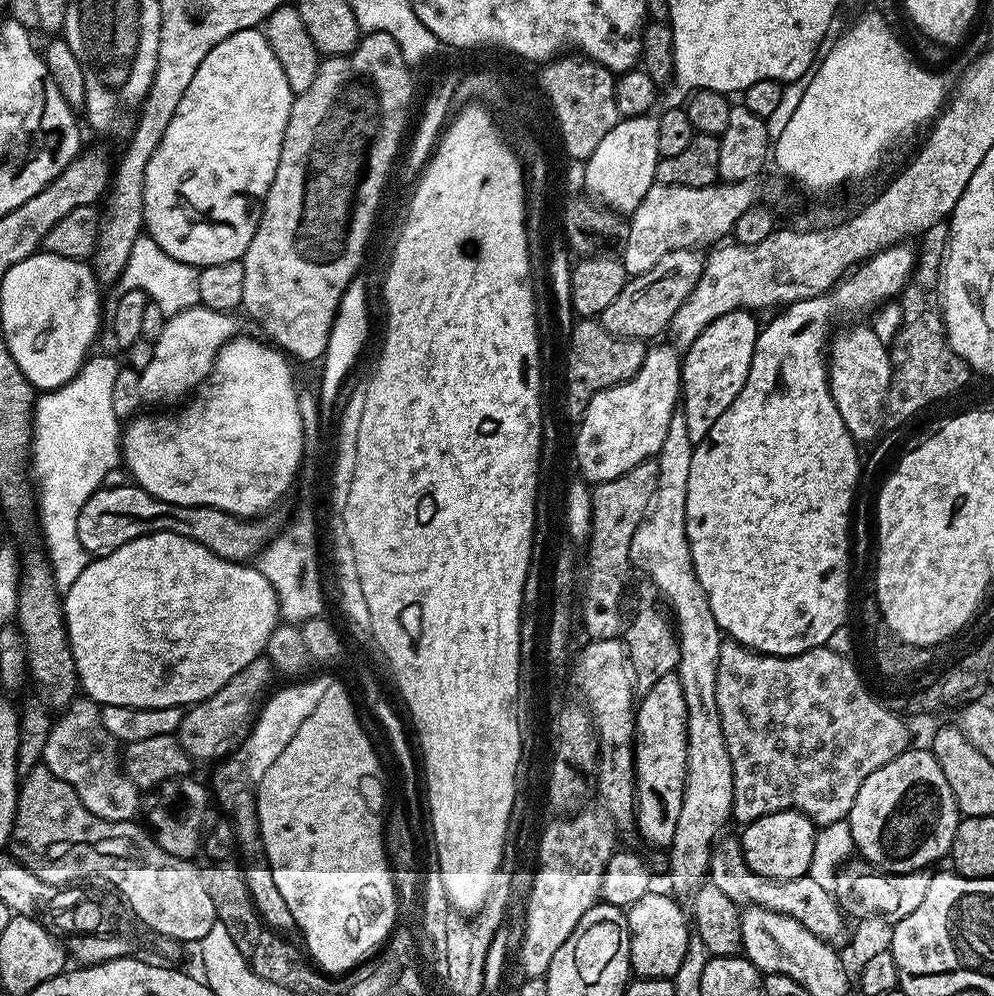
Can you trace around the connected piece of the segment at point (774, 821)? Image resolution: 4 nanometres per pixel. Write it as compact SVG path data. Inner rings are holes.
M775 812L758 818L738 836L746 866L750 866L754 874L762 874L762 878L775 880L809 875L817 829L811 818L801 812Z

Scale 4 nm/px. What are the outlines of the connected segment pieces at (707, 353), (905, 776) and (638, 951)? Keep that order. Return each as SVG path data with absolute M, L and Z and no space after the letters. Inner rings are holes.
M735 308L730 314L722 314L722 318L714 318L698 338L683 353L680 365L680 391L682 393L682 411L686 418L686 431L694 442L706 438L710 434L710 426L726 414L730 402L738 398L742 386L746 386L746 378L750 374L750 362L754 358L754 346L758 335L758 323L751 311Z
M913 747L903 752L898 758L886 762L878 770L862 782L858 790L858 798L854 798L854 806L848 815L850 830L853 832L855 851L867 860L874 868L882 872L919 872L927 869L928 864L940 860L952 851L956 825L962 817L956 806L956 799L950 790L950 782L946 782L946 774L942 774L942 766L931 754L931 751Z
M653 890L646 894L646 898L638 898L638 902L634 902L626 912L628 929L632 931L630 934L632 972L645 980L671 980L678 974L678 966L682 966L686 958L690 939L690 920L685 909L683 912L671 900L673 897L668 896L663 896L659 890Z

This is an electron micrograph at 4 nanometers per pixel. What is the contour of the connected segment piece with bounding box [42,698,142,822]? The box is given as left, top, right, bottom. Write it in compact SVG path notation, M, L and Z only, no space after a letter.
M76 698L63 709L46 738L42 764L76 791L90 814L106 822L135 821L142 808L142 792L129 782L118 763L118 744L103 728L101 709L87 698Z

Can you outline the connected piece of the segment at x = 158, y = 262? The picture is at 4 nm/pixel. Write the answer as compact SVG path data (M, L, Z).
M147 234L134 238L134 247L130 249L130 258L126 258L118 288L120 292L142 290L151 303L162 309L166 318L200 304L198 269L193 264L178 262L178 258L170 258L170 254L166 254L166 250L162 250L162 246L158 246L158 242L154 242L154 238Z

